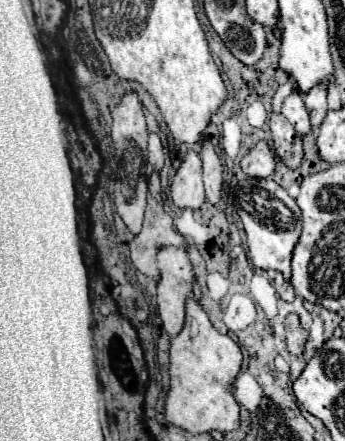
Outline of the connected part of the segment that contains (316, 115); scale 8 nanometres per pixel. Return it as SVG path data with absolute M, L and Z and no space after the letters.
M316 86L312 88L308 94L304 94L304 104L306 110L310 114L310 124L312 124L312 132L316 132L328 112L326 108L326 86Z

